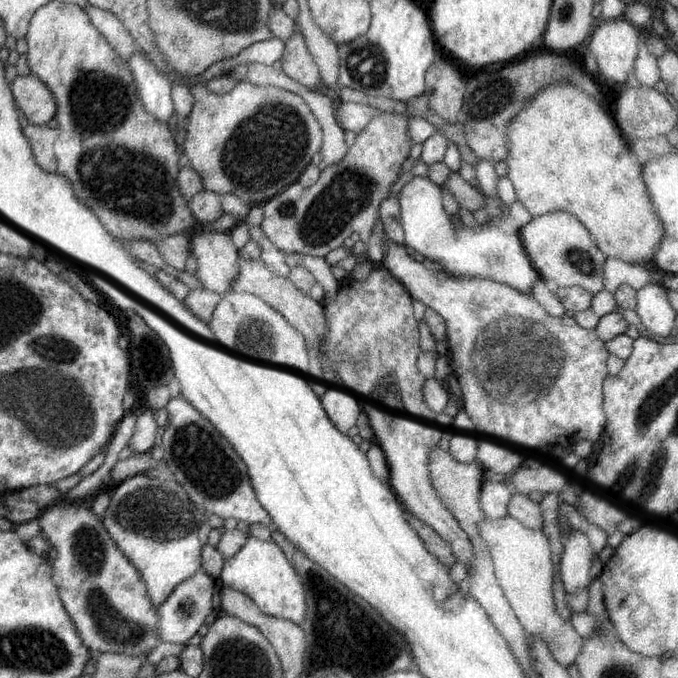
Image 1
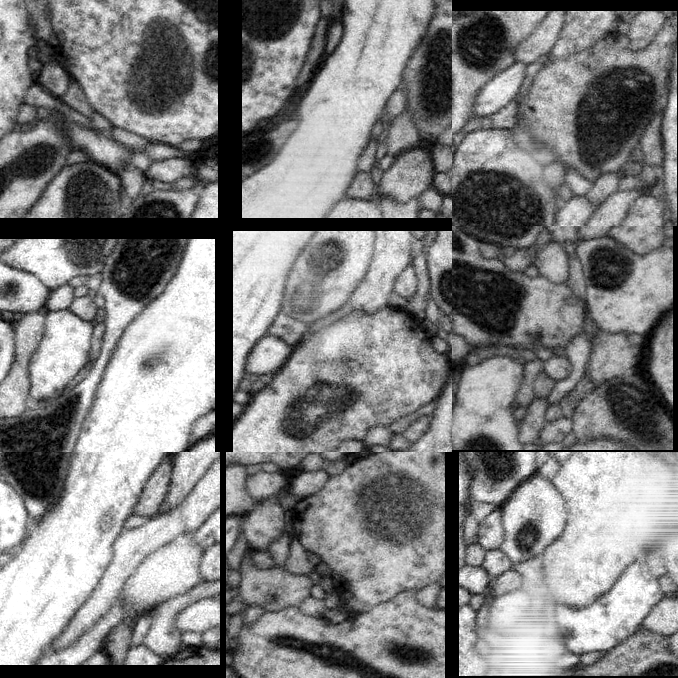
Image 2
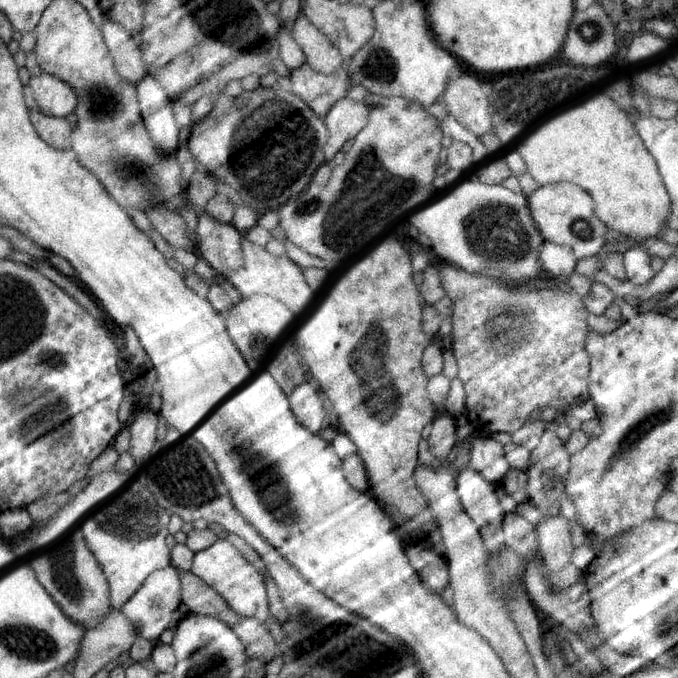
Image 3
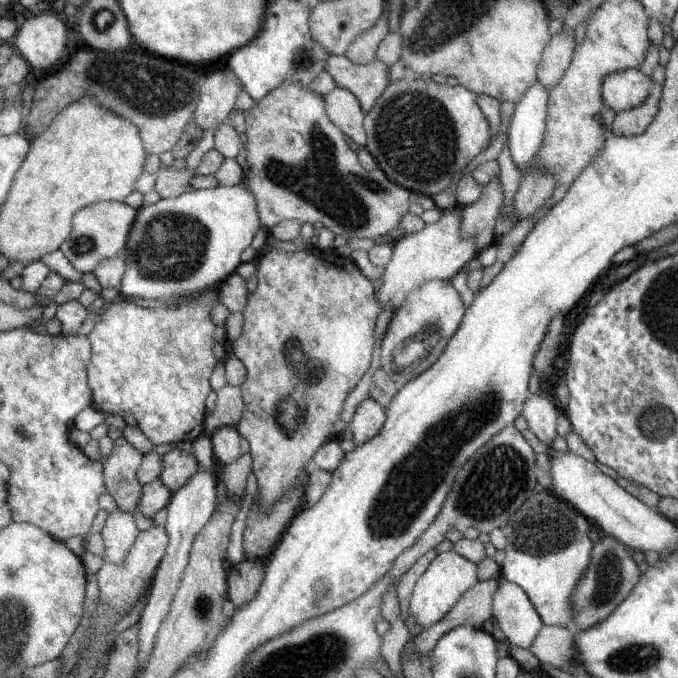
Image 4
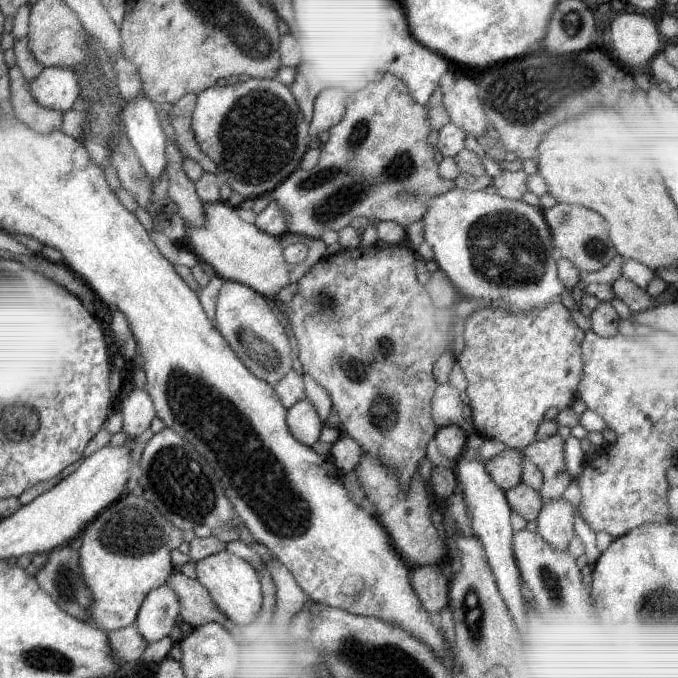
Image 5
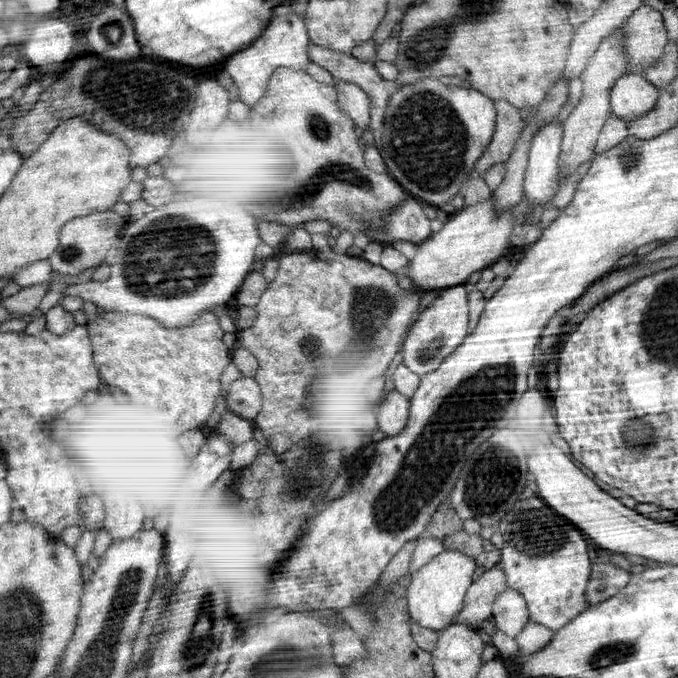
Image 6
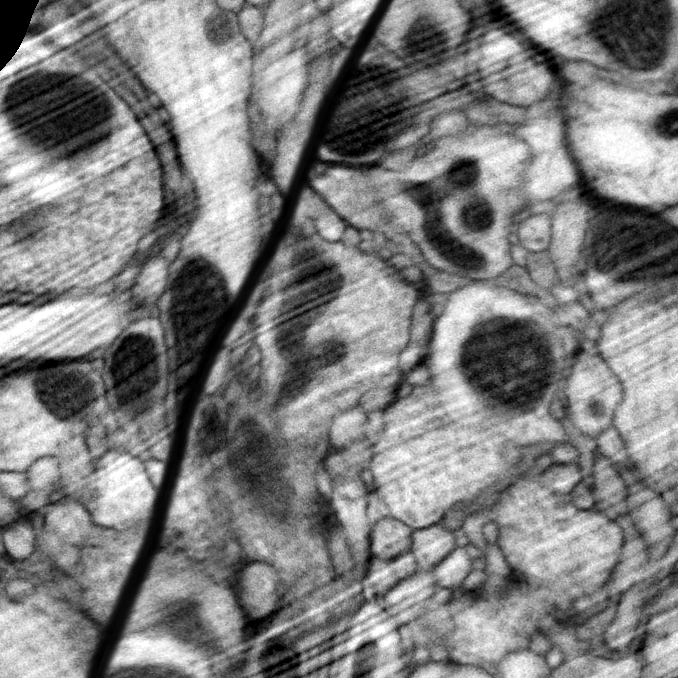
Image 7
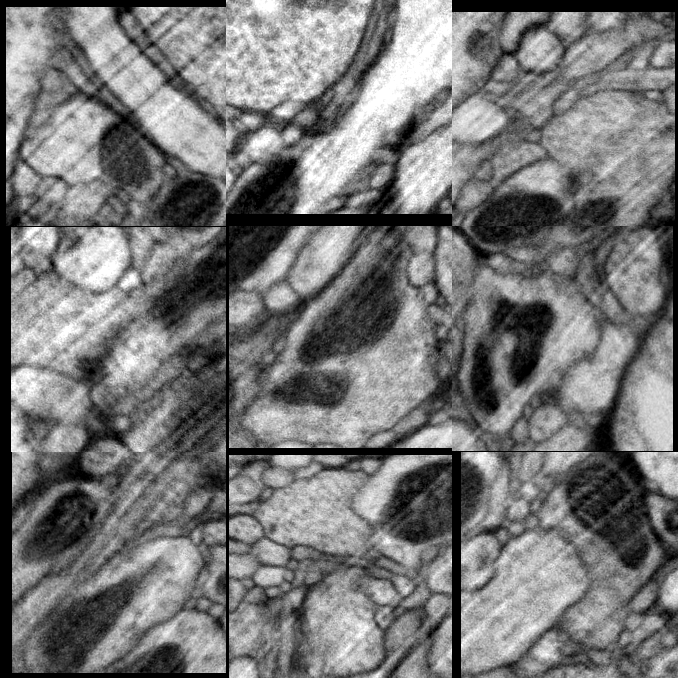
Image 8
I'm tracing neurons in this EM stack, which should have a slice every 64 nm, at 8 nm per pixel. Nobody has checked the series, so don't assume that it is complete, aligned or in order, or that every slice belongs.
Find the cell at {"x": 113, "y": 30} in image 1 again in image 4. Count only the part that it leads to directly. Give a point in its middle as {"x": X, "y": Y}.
{"x": 553, "y": 63}

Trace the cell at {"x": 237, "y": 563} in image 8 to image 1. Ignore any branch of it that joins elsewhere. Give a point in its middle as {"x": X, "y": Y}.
{"x": 576, "y": 562}

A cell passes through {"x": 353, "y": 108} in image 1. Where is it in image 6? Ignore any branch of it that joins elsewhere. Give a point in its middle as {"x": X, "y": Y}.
{"x": 352, "y": 100}

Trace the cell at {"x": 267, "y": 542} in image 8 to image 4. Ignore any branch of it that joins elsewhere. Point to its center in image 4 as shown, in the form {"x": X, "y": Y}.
{"x": 119, "y": 469}

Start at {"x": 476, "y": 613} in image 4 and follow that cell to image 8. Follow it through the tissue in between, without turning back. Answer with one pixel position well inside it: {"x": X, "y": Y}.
{"x": 82, "y": 201}

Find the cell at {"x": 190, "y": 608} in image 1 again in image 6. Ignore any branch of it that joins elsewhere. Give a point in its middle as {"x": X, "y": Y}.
{"x": 509, "y": 615}

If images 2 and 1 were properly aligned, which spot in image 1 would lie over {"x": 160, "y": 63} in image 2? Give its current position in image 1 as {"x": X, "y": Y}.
{"x": 40, "y": 402}

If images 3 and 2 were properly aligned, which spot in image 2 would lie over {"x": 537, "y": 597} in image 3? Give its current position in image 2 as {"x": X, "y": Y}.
{"x": 157, "y": 607}

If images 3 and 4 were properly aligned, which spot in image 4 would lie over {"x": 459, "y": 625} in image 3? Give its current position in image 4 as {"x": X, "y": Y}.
{"x": 215, "y": 629}

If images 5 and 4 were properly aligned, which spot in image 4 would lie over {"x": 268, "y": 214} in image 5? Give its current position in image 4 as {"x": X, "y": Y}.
{"x": 409, "y": 214}

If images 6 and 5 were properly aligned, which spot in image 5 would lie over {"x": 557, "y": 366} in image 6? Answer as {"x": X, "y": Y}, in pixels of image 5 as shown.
{"x": 110, "y": 358}

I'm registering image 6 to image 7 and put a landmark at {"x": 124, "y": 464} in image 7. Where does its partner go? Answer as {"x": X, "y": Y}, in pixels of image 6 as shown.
{"x": 456, "y": 561}

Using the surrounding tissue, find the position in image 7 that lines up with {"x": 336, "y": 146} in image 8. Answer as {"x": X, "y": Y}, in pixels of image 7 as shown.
{"x": 215, "y": 220}

